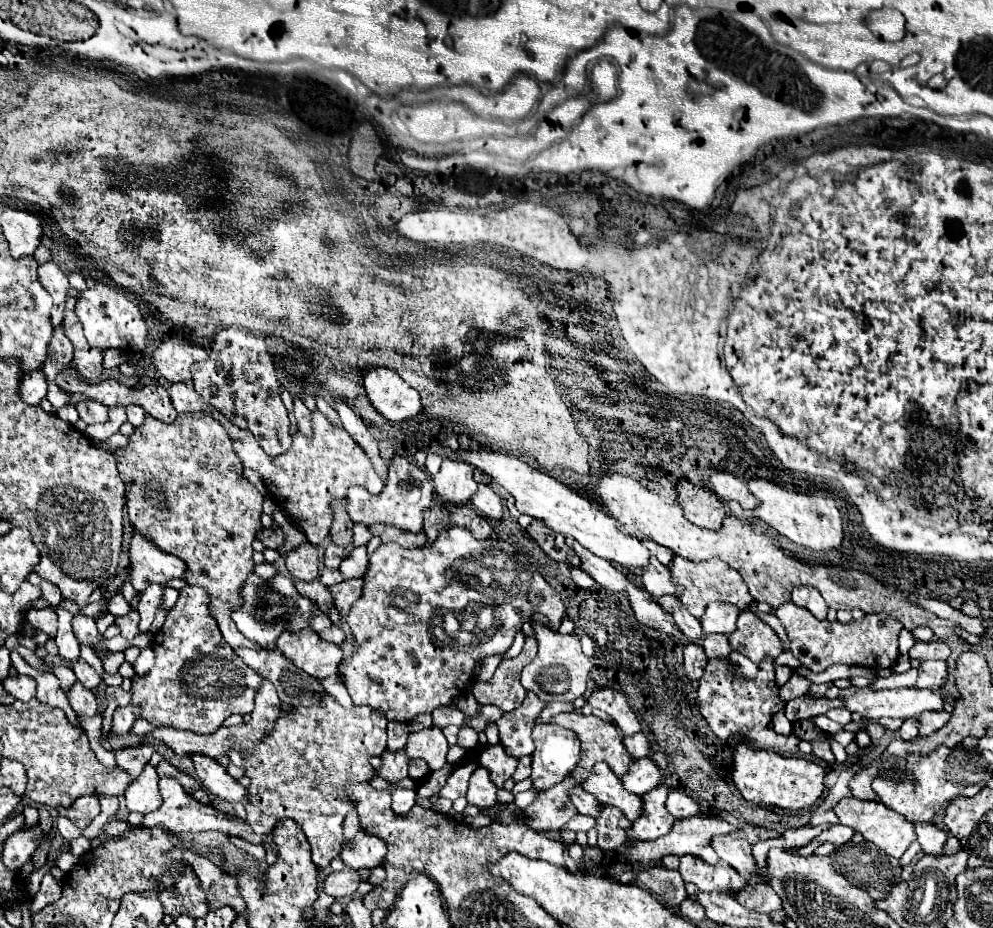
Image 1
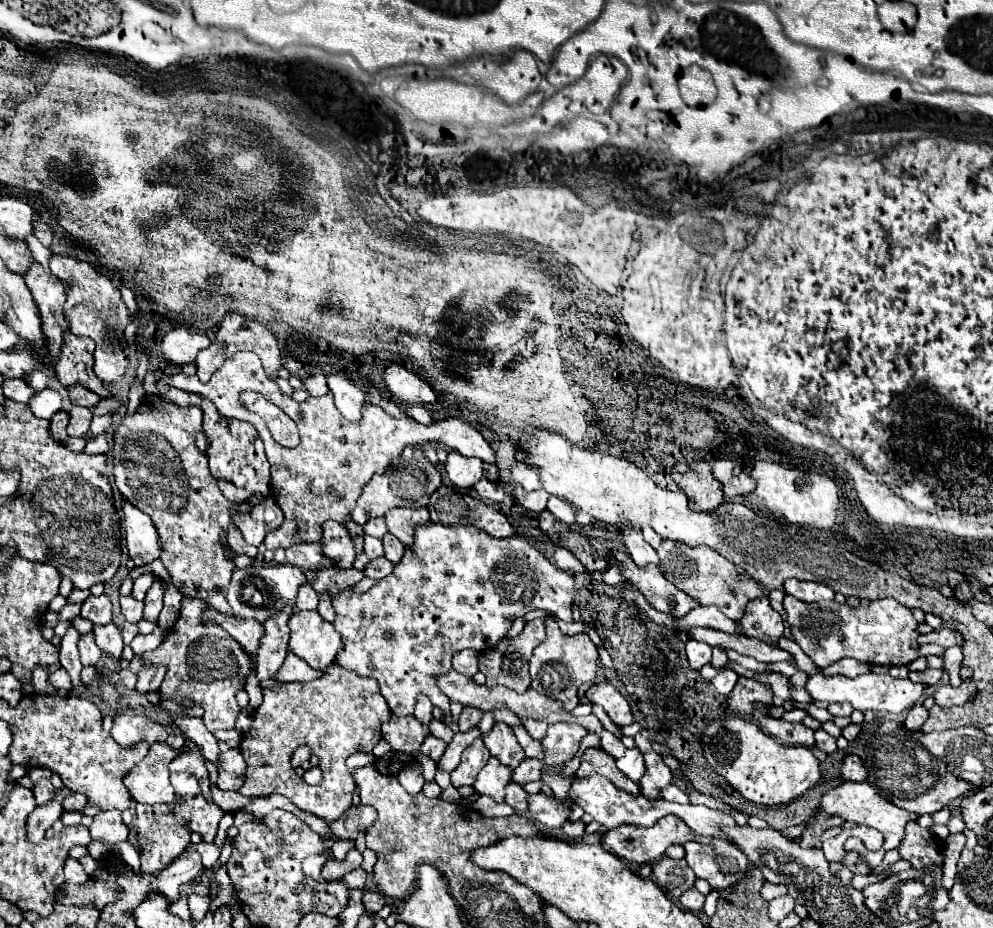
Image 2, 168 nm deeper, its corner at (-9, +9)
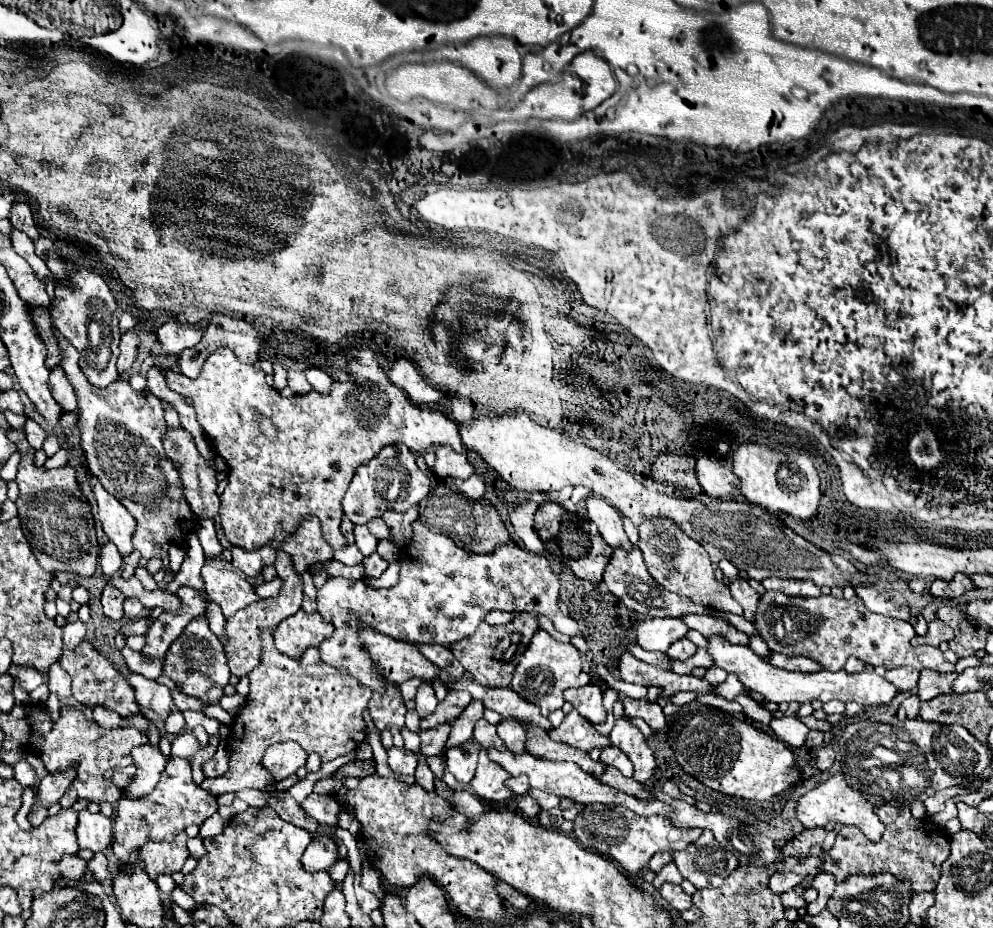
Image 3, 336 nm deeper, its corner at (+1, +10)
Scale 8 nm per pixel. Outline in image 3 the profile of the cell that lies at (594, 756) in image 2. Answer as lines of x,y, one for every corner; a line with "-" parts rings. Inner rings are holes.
522,723
522,727
526,729
526,751
528,753
536,753
536,755
542,755
542,757
552,757
552,759
562,759
562,761
572,761
580,769
584,769
586,773
592,773
592,775
602,773
604,765
600,761
592,761
586,751
552,741
548,737
548,731
544,731
536,725

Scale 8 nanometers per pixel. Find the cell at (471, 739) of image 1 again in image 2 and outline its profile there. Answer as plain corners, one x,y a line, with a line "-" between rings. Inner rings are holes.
466,706
464,708
464,712
462,712
462,716
460,716
460,722
458,722
458,726
460,726
460,730
464,730
464,732
468,732
474,724
478,724
480,722
480,718
482,718
482,710
476,710
476,708
470,708
470,706

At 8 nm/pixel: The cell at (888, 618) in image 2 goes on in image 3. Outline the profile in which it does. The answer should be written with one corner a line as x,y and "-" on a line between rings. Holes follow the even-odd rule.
766,591
758,601
754,625
772,653
782,653
788,657
810,657
828,671
838,671
844,667
848,657
858,657
864,663
874,667
882,665
886,669
910,665
918,671
934,669
940,673
956,673
954,665
944,659
938,647
910,645
910,639
914,637
914,627
910,623
868,611
862,599
856,595
846,601
832,595
820,595
812,599
788,597
780,591

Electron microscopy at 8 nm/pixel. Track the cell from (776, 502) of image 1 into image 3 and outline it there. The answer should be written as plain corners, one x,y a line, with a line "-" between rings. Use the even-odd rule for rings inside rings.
744,443
734,453
732,465
732,471
740,477
740,491
750,503
770,513
788,513
796,519
810,519
816,513
822,497
820,477
806,453
784,453
760,443

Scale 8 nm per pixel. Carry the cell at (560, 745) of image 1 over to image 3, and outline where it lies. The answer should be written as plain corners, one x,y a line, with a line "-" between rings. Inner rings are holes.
570,711
564,717
562,725
558,729
548,731
548,735
554,741
562,741
566,745
572,745
584,751
590,751
594,747
610,747
610,739
606,735
600,735
594,729
594,725
588,719
580,717
580,713
576,711

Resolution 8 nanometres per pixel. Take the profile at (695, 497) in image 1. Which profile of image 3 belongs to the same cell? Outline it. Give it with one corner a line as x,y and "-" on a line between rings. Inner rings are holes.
670,453
658,455
656,461
652,463
652,479
656,483
684,487
700,495
702,489
694,475
696,473
694,463
696,463
694,457
680,457
680,455
670,455

